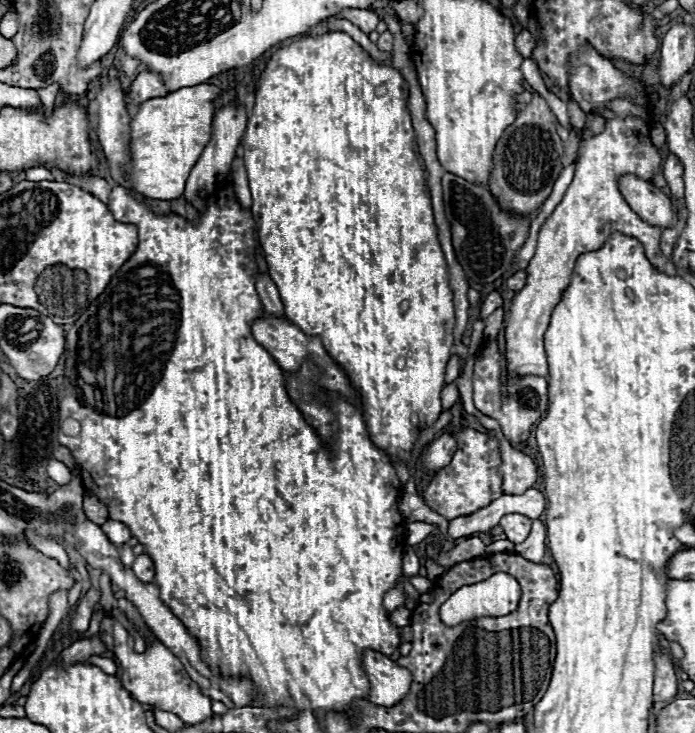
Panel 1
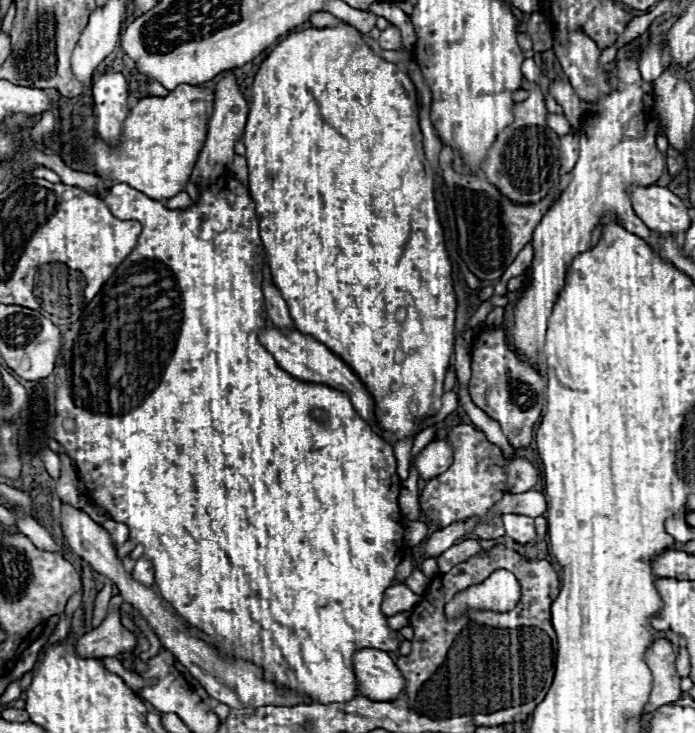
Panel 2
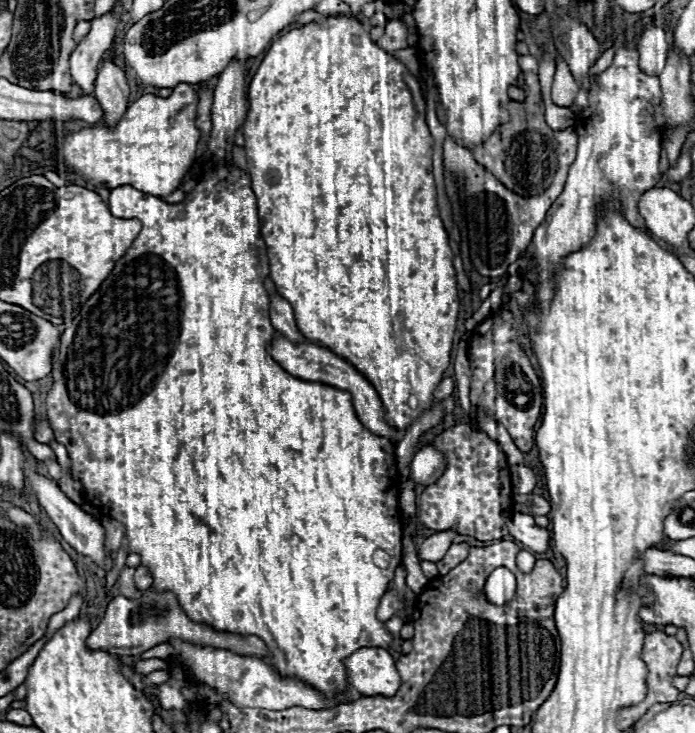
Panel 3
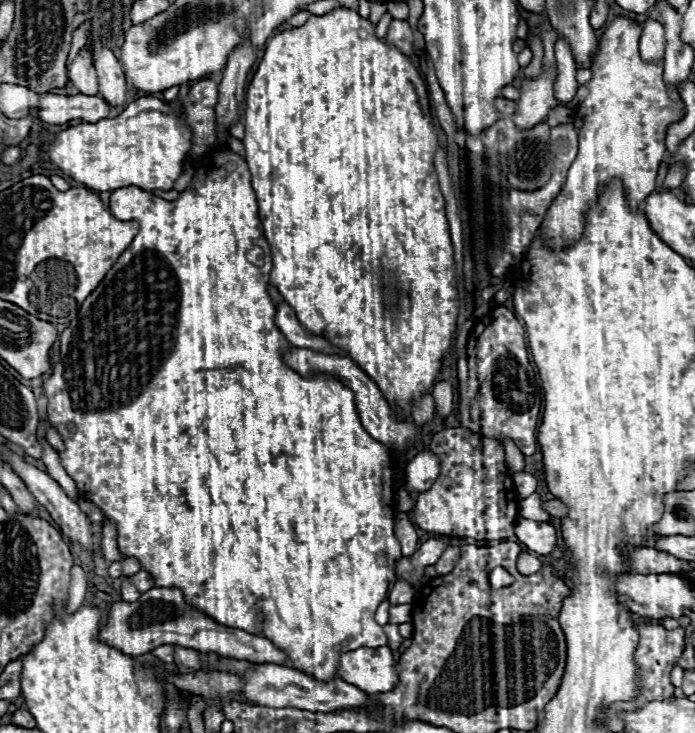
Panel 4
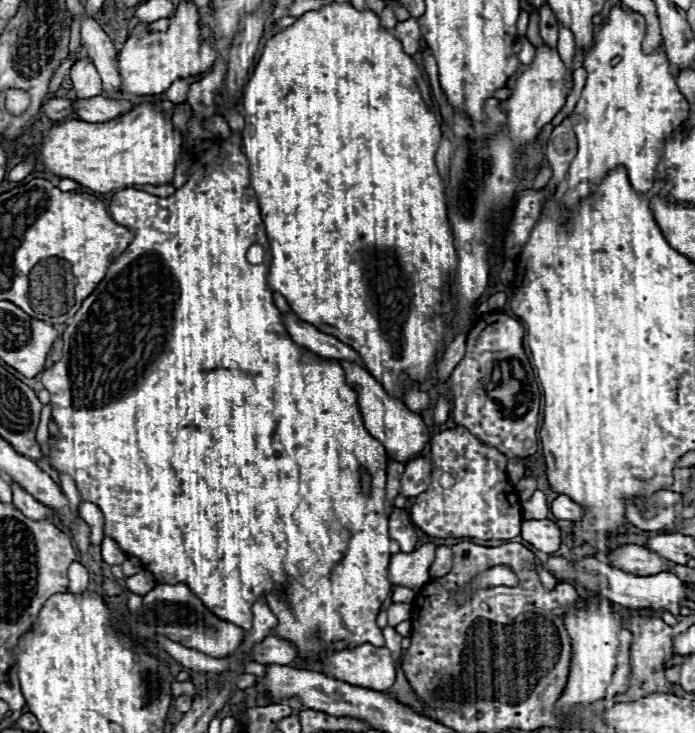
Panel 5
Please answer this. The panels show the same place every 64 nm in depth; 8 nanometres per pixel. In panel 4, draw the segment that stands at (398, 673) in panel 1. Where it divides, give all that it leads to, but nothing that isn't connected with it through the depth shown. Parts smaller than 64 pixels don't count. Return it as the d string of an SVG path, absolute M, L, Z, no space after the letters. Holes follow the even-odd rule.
M388 646L358 648L338 658L338 676L370 694L390 692L398 684L394 656Z

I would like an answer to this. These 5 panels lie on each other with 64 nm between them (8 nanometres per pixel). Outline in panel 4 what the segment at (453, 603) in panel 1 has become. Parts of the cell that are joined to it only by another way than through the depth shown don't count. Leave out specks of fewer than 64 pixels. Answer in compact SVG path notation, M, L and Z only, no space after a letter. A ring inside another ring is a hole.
M494 568L494 570L488 574L488 582L493 590L497 590L514 584L514 576L508 574L504 568Z

